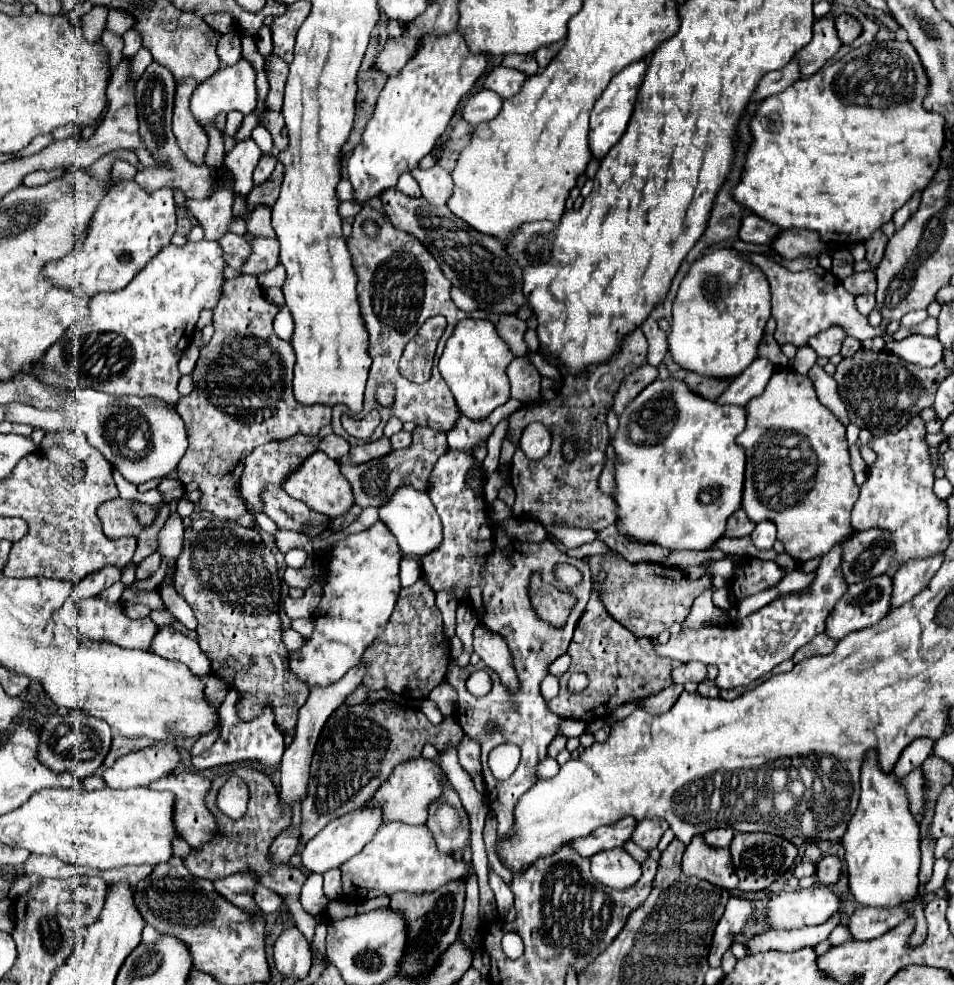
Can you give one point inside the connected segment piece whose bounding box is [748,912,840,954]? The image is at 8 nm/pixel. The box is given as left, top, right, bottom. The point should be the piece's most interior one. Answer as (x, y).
(786, 940)

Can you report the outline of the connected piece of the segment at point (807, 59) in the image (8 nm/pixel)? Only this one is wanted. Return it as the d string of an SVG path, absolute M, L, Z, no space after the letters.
M820 18L814 22L814 38L810 44L806 44L798 54L796 60L800 62L800 72L802 76L812 76L818 72L826 60L830 60L838 50L842 42L838 38L834 18Z

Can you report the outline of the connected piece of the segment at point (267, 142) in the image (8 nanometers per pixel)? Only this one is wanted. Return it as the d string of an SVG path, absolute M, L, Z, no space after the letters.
M258 125L251 133L251 138L258 144L263 154L270 153L273 148L271 134L266 128Z

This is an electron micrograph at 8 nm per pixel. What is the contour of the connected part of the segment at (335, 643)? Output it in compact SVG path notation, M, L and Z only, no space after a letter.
M378 520L374 526L370 526L364 532L352 534L346 540L340 540L338 544L334 544L330 548L330 574L326 576L324 582L324 592L322 592L322 600L314 612L314 634L306 640L306 644L302 646L300 652L290 652L290 670L302 678L310 688L314 684L318 686L328 686L330 682L340 680L352 666L356 666L366 650L366 646L370 646L370 642L374 642L374 638L382 636L382 630L386 630L390 616L394 612L394 604L400 592L400 578L398 578L398 570L400 570L400 546L394 542L394 536L390 536L390 530L384 526L382 520Z

